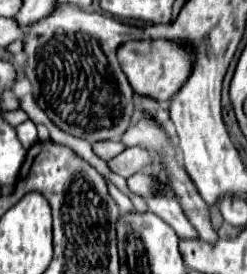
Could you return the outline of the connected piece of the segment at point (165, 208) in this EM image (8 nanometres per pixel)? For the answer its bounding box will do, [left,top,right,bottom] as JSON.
[145,195,197,237]

